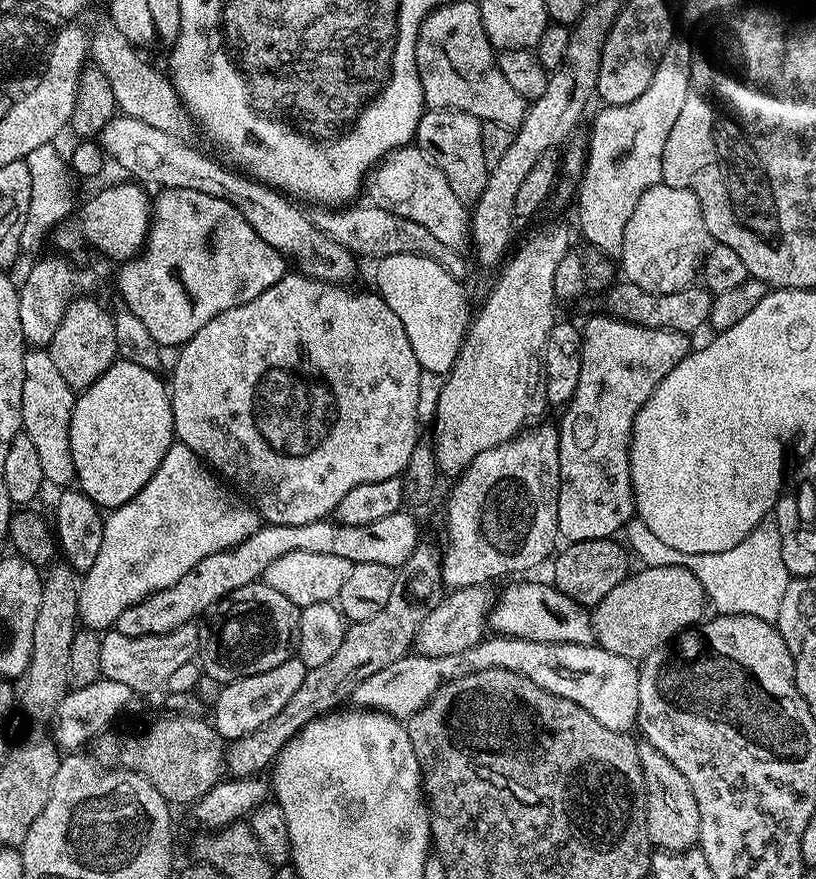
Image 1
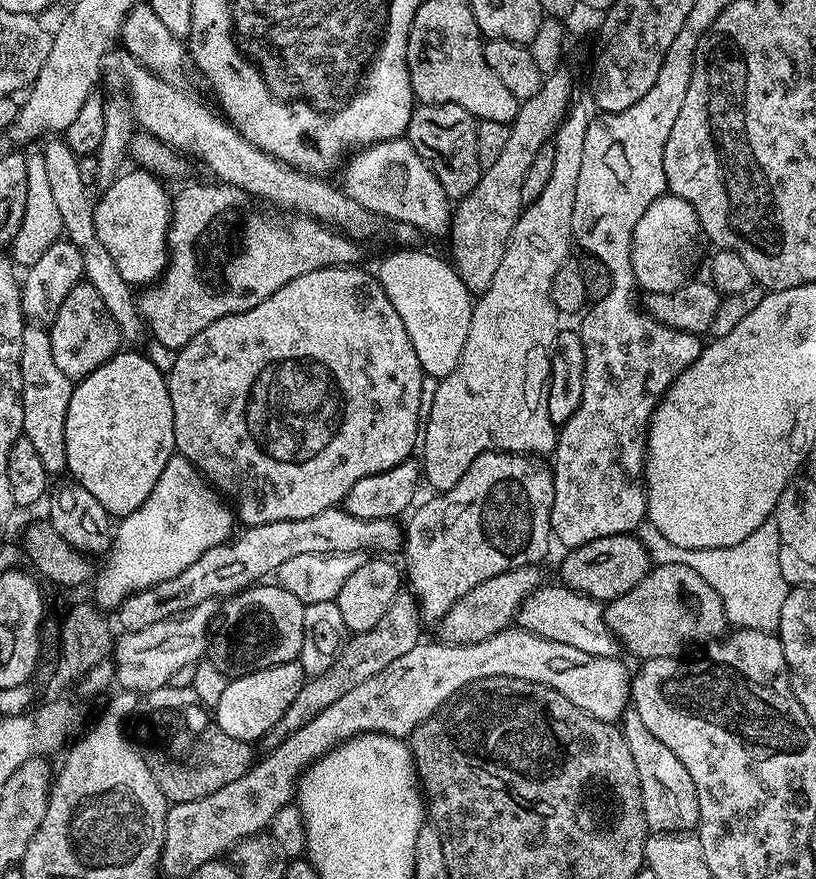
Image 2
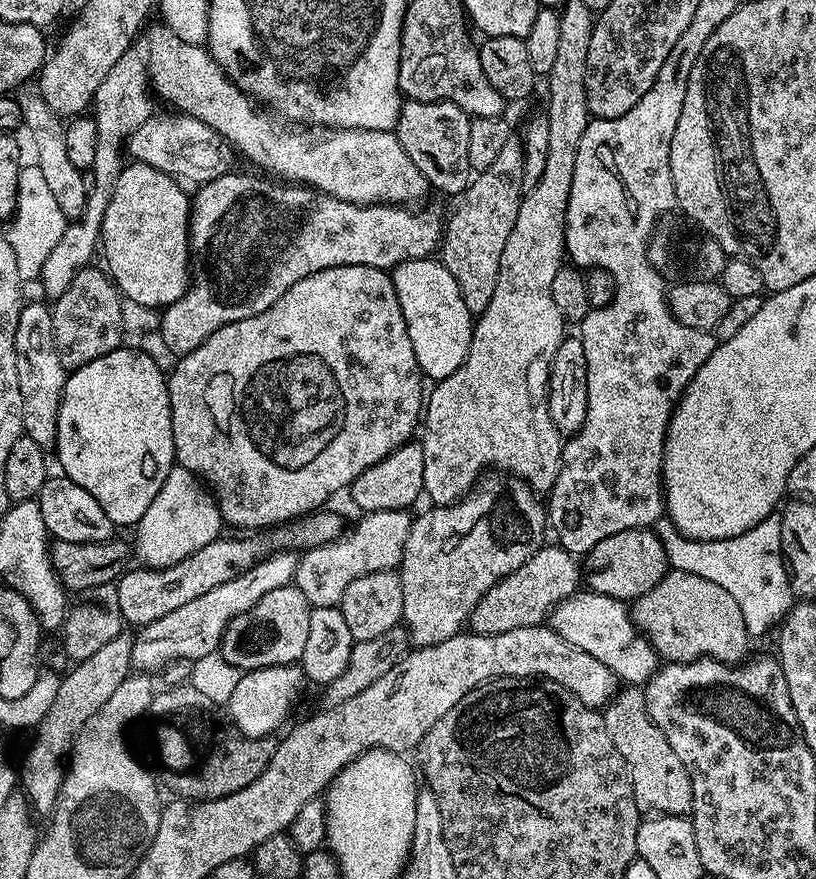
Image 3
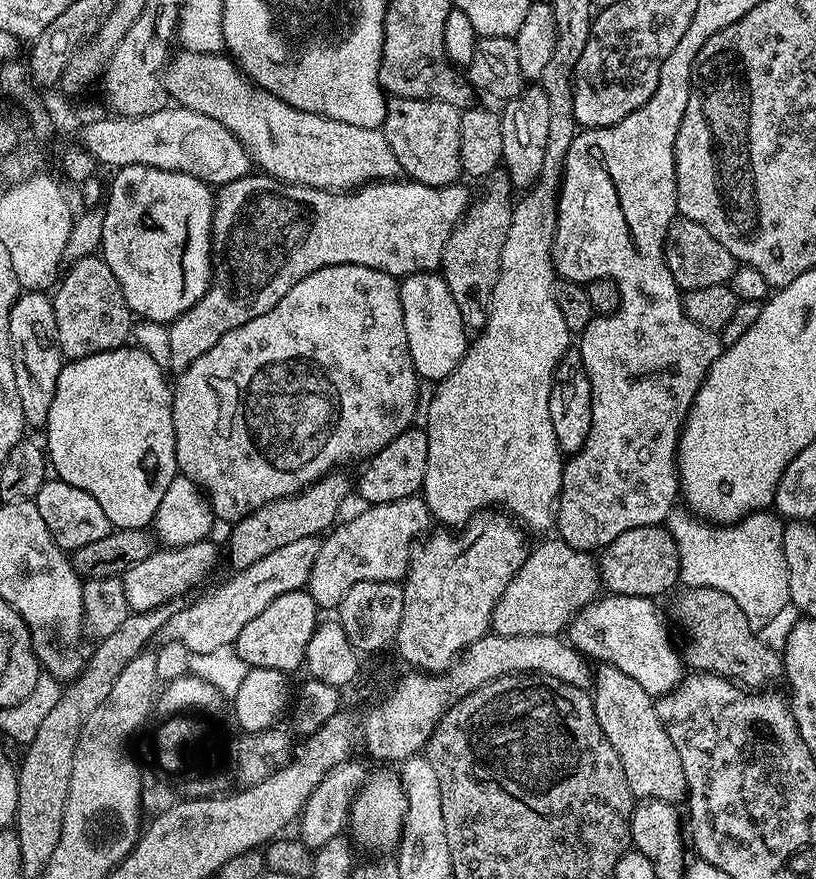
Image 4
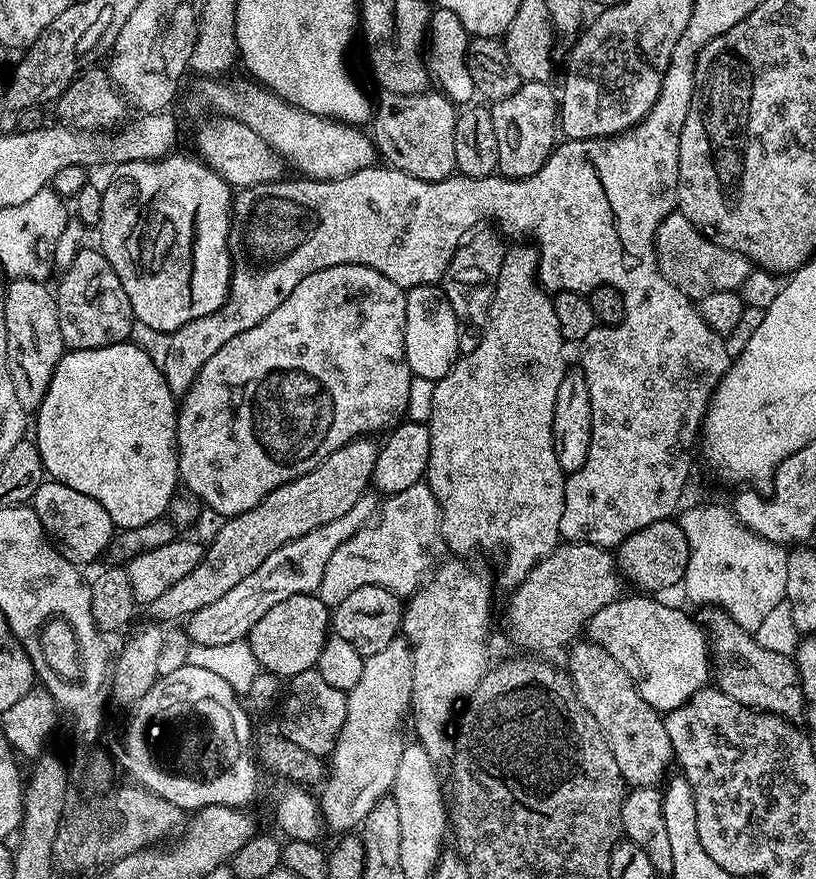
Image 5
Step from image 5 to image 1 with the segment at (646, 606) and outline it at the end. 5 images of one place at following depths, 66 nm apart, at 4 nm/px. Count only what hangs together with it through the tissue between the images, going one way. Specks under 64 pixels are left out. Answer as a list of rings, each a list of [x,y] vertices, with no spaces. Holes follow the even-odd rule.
[[[520,578],[517,584],[508,584],[495,597],[488,617],[488,628],[502,636],[513,636],[530,642],[547,644],[593,643],[592,613],[589,609],[553,587],[536,580]]]

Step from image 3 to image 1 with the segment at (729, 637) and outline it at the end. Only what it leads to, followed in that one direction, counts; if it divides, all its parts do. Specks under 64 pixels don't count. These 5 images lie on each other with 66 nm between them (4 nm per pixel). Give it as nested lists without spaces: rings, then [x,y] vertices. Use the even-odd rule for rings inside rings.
[[[678,564],[640,570],[627,575],[591,609],[595,643],[633,662],[675,641],[685,628],[701,623],[706,616],[703,586],[690,570]]]

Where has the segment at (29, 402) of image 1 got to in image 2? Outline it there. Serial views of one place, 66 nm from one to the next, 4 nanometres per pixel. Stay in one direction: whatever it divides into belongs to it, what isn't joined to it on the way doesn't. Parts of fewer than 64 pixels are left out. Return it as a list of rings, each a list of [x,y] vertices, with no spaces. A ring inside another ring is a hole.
[[[35,322],[29,323],[25,327],[22,334],[22,346],[20,347],[20,369],[22,370],[22,390],[20,391],[20,405],[22,406],[22,414],[24,415],[24,430],[22,435],[30,441],[34,446],[34,451],[37,452],[38,458],[42,458],[42,466],[46,466],[49,474],[56,474],[56,472],[63,473],[67,469],[68,463],[66,462],[66,410],[70,406],[70,398],[72,397],[72,390],[74,387],[73,381],[66,378],[66,374],[62,374],[62,370],[58,370],[58,366],[54,366],[54,354],[50,350],[50,338],[48,337],[49,329],[41,326]]]

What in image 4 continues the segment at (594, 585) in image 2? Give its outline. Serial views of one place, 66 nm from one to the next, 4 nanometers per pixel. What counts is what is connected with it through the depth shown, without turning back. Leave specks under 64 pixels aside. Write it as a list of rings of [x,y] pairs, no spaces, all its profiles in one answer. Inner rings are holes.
[[[663,525],[626,530],[601,551],[598,563],[601,585],[613,595],[658,598],[680,580],[677,542]]]

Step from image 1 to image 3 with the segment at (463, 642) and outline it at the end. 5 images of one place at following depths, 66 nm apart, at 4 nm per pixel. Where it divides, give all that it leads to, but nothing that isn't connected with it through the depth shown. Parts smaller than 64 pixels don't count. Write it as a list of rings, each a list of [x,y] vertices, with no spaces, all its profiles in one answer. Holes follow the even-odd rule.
[[[548,547],[537,548],[530,559],[522,562],[522,566],[518,566],[518,570],[501,578],[478,602],[478,606],[472,611],[470,617],[471,627],[476,627],[473,629],[477,633],[493,636],[494,634],[506,634],[506,630],[518,630],[522,626],[543,625],[546,617],[556,605],[561,604],[566,598],[570,598],[578,591],[582,584],[582,568],[579,563],[576,565],[577,557],[573,553],[567,552],[565,548]]]

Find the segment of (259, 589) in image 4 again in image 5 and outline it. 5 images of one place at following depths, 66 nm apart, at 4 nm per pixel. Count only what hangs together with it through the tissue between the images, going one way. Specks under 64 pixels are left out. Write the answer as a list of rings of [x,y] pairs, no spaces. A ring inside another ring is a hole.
[[[365,494],[358,498],[358,502],[354,502],[350,511],[342,514],[342,518],[334,518],[334,522],[326,522],[326,526],[318,526],[318,530],[310,530],[310,534],[306,534],[302,538],[294,538],[294,542],[286,542],[286,546],[274,550],[274,554],[270,554],[270,558],[266,558],[266,562],[262,562],[262,566],[258,566],[258,570],[254,570],[254,574],[250,574],[250,578],[242,578],[242,582],[238,582],[238,586],[234,586],[234,590],[222,594],[222,598],[218,598],[218,602],[210,602],[210,606],[202,606],[202,610],[187,617],[188,637],[192,639],[193,644],[202,646],[226,646],[226,642],[244,640],[254,626],[254,622],[258,622],[266,614],[266,610],[278,606],[278,602],[286,602],[286,598],[294,598],[298,594],[315,593],[322,582],[322,574],[326,574],[326,562],[330,562],[330,554],[338,546],[342,546],[344,540],[349,540],[359,528],[365,527],[377,515],[377,512],[378,500],[376,504],[372,494]]]

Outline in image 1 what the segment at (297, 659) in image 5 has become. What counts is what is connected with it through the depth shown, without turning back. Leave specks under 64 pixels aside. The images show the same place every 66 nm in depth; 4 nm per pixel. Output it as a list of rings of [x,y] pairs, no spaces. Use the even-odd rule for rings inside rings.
[[[262,582],[255,584],[247,584],[238,590],[234,590],[230,595],[223,596],[221,600],[207,613],[204,628],[198,632],[198,663],[202,669],[203,675],[214,678],[221,686],[231,684],[234,680],[241,680],[250,674],[262,674],[262,670],[274,670],[274,666],[282,666],[282,662],[293,659],[294,645],[298,640],[300,631],[300,609],[294,606],[294,602],[290,602],[290,598],[285,598],[284,595],[278,594],[278,590],[270,590],[270,586],[266,586]]]

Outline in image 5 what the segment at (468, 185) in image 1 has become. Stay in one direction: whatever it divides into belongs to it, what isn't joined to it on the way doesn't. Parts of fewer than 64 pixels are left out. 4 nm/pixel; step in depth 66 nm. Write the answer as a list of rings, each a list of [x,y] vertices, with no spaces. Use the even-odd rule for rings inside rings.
[[[429,90],[427,92],[419,92],[418,94],[394,94],[393,92],[384,92],[381,95],[381,100],[378,99],[374,104],[374,111],[370,117],[370,135],[372,143],[376,145],[376,151],[381,157],[384,156],[391,167],[398,169],[399,172],[410,174],[419,180],[444,180],[447,176],[453,175],[456,172],[456,163],[454,162],[454,126],[456,125],[456,117],[458,115],[457,105],[451,102],[448,97],[439,90]]]

